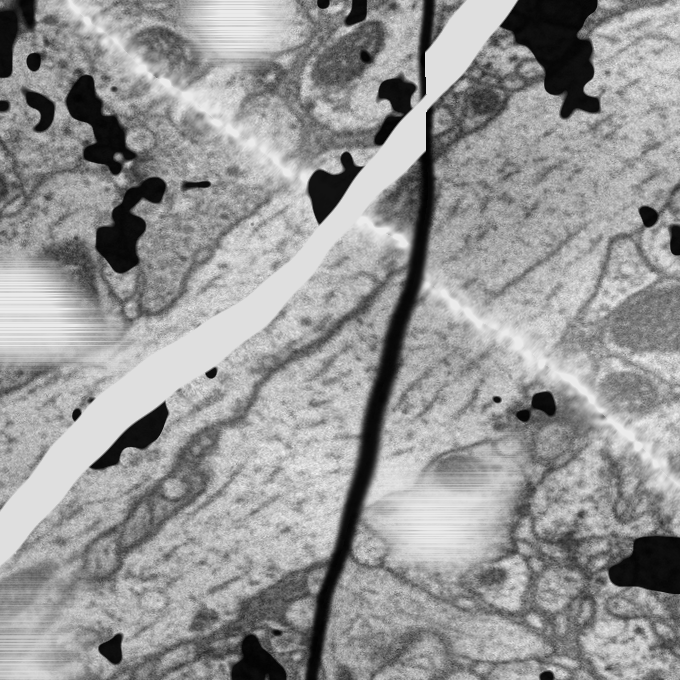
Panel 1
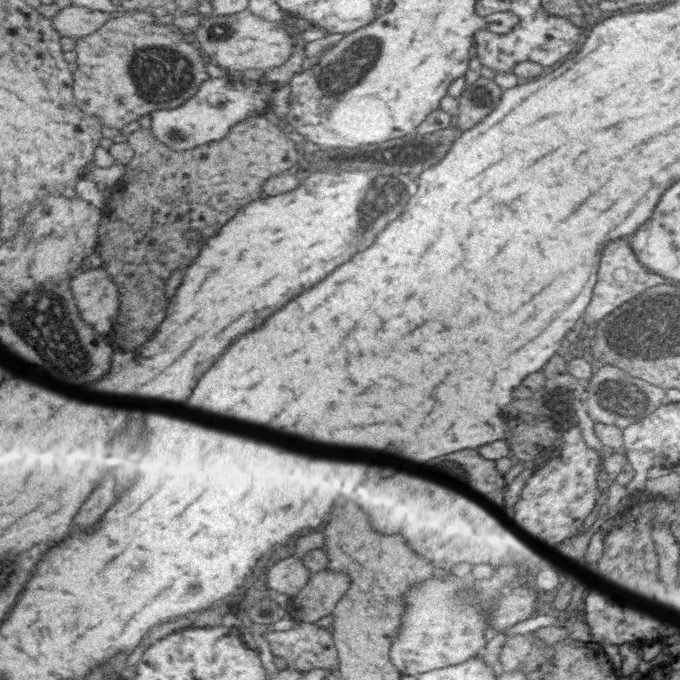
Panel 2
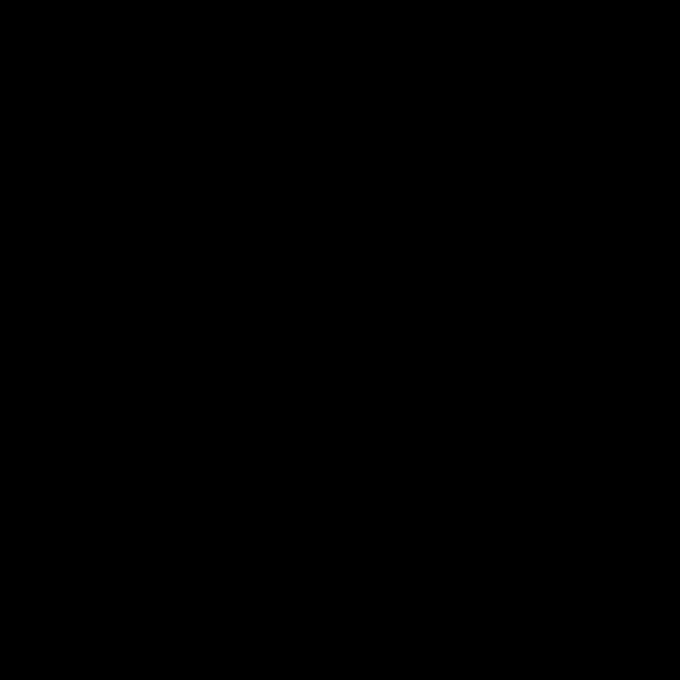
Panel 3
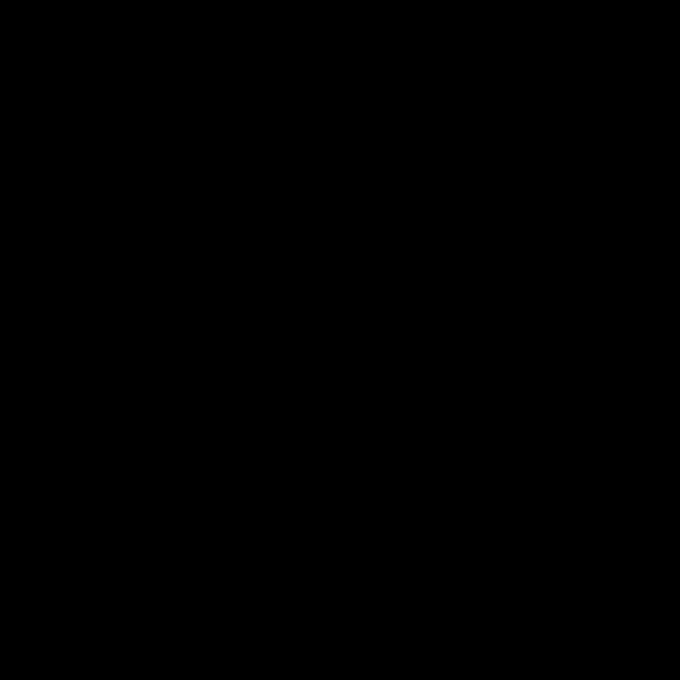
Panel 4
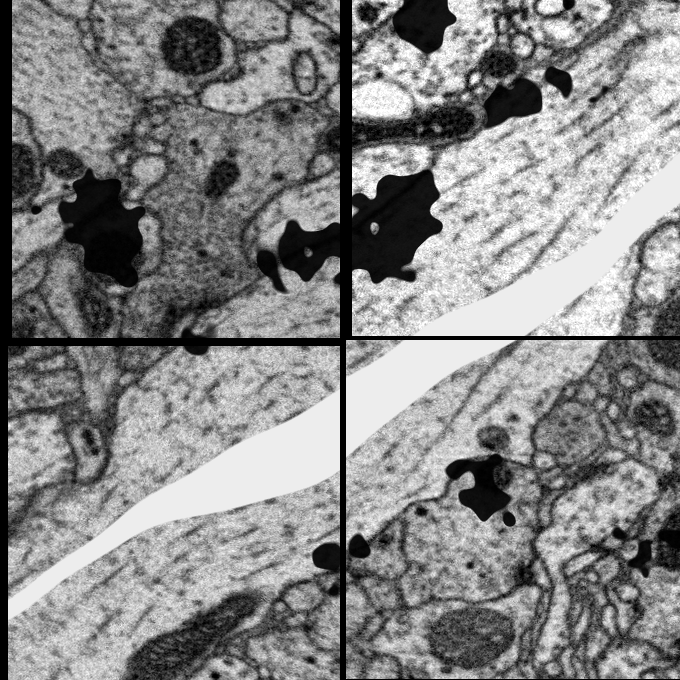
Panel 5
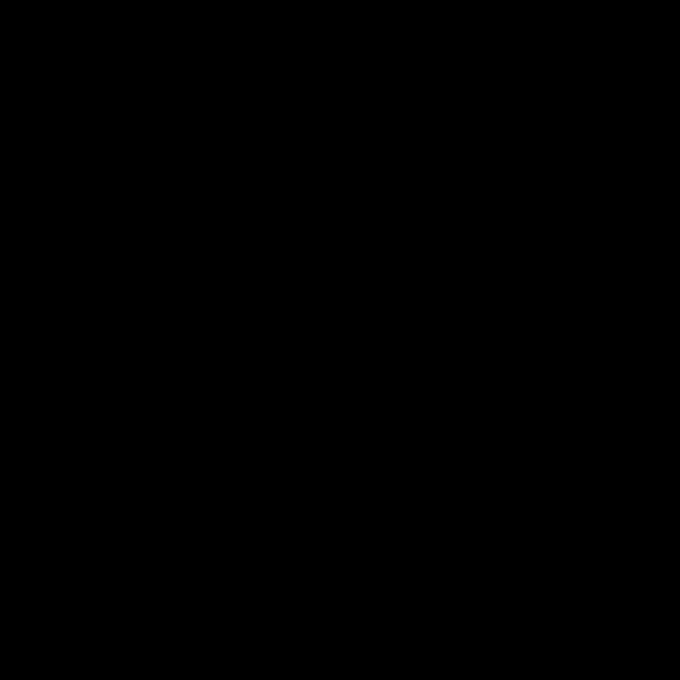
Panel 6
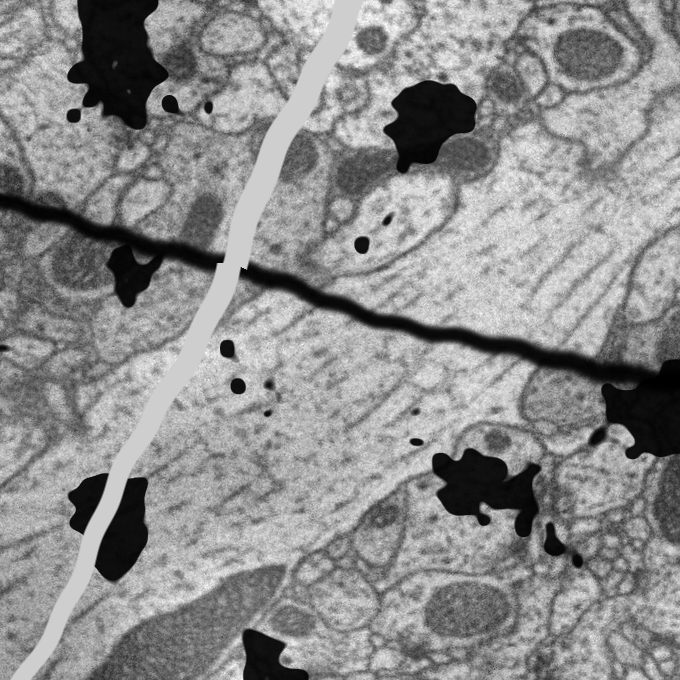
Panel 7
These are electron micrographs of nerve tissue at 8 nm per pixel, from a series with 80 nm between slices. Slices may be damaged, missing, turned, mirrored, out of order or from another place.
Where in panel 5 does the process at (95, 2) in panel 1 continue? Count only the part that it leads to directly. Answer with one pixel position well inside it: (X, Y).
(75, 0)

